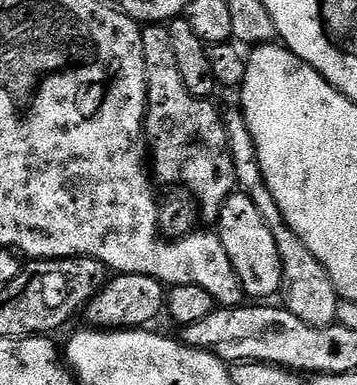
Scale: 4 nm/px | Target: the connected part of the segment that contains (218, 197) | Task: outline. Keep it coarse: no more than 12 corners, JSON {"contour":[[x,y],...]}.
{"contour":[[145,24],[151,176],[219,222],[237,188],[221,110]]}

